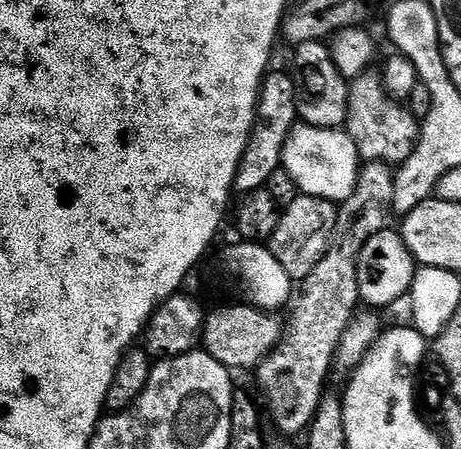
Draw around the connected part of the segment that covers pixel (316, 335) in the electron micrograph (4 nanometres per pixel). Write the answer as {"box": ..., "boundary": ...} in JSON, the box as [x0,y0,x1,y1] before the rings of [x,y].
{"box":[280,161,394,350],"boundary":[[[365,161],[360,171],[360,177],[356,179],[356,187],[345,202],[339,203],[336,211],[336,227],[330,232],[330,237],[324,247],[324,254],[314,264],[308,275],[299,283],[298,297],[295,299],[296,307],[292,310],[288,322],[283,327],[280,341],[284,346],[316,346],[316,350],[328,350],[331,346],[337,349],[340,335],[354,317],[356,304],[361,301],[358,290],[358,276],[356,275],[356,258],[359,256],[363,245],[370,237],[380,230],[385,229],[384,217],[389,217],[392,204],[392,192],[394,190],[393,167],[386,162]]]}

